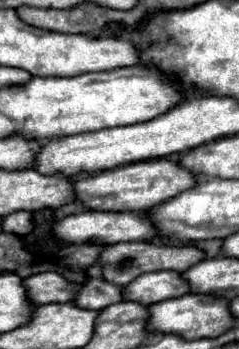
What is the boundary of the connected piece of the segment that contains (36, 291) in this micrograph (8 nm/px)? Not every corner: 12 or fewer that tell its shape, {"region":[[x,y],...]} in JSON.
{"region":[[39,273],[25,279],[35,305],[69,303],[79,285],[57,273]]}

